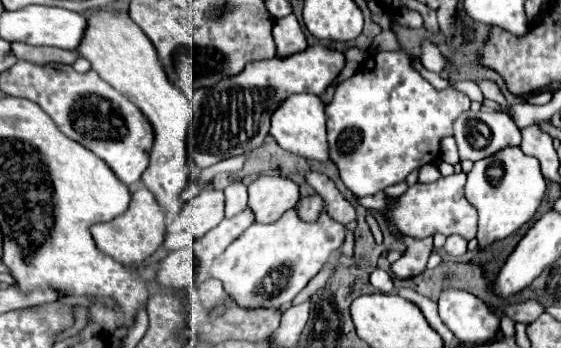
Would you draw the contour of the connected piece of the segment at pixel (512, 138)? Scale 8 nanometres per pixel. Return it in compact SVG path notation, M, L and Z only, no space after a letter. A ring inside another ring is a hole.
M464 111L454 121L460 159L484 159L504 145L520 143L520 129L504 111Z

